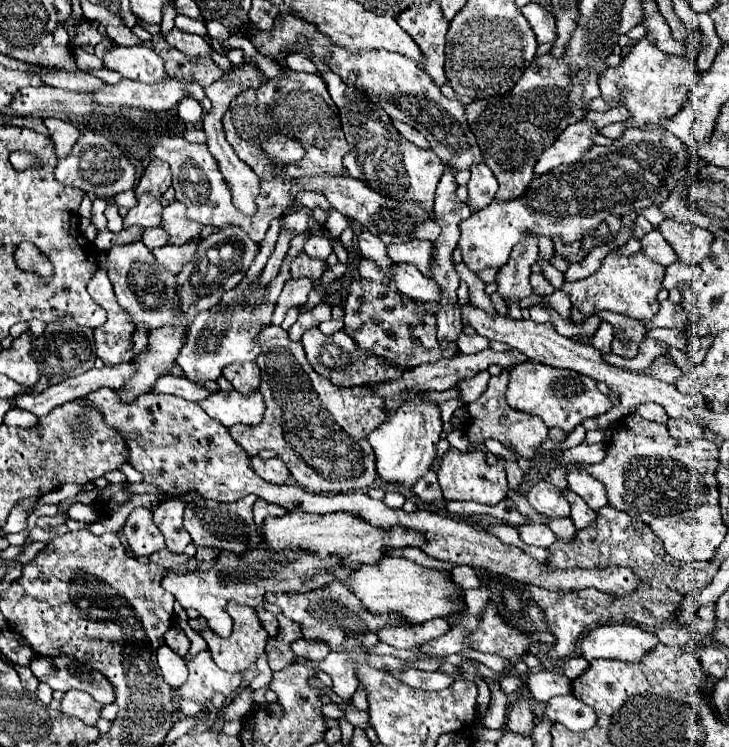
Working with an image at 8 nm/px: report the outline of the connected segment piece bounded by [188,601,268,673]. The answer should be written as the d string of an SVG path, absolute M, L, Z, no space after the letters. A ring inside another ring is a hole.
M230 601L230 605L226 605L226 611L228 611L230 617L234 619L234 631L232 631L232 635L230 635L228 639L218 637L218 635L206 625L206 619L200 619L200 617L198 617L198 619L190 619L188 623L190 623L190 627L192 627L194 631L198 631L198 633L204 637L204 641L208 643L208 649L210 649L210 653L212 653L212 659L216 661L216 665L218 665L220 669L224 669L224 671L236 673L236 671L248 669L248 667L256 661L256 657L264 651L264 645L266 645L266 641L268 641L268 633L266 633L262 621L258 619L258 615L256 615L256 611L254 611L252 607L240 605L240 603L236 603L236 601Z

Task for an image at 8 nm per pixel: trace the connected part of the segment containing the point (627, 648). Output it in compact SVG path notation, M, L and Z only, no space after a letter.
M610 623L592 629L580 643L582 657L592 659L624 659L640 661L650 649L654 649L658 637L632 623Z

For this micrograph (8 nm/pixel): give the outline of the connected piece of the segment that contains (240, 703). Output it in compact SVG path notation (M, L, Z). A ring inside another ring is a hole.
M242 689L234 701L224 707L224 721L242 721L244 717L248 717L252 711L252 689Z

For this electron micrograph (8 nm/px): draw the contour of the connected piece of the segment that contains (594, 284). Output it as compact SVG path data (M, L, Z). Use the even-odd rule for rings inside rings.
M616 251L606 255L600 263L600 269L576 283L564 283L562 291L570 295L572 305L582 309L586 317L590 317L594 311L608 309L620 315L626 315L636 321L652 321L652 317L658 313L658 291L662 289L662 279L664 279L664 267L642 257L638 251L636 255L622 257Z

